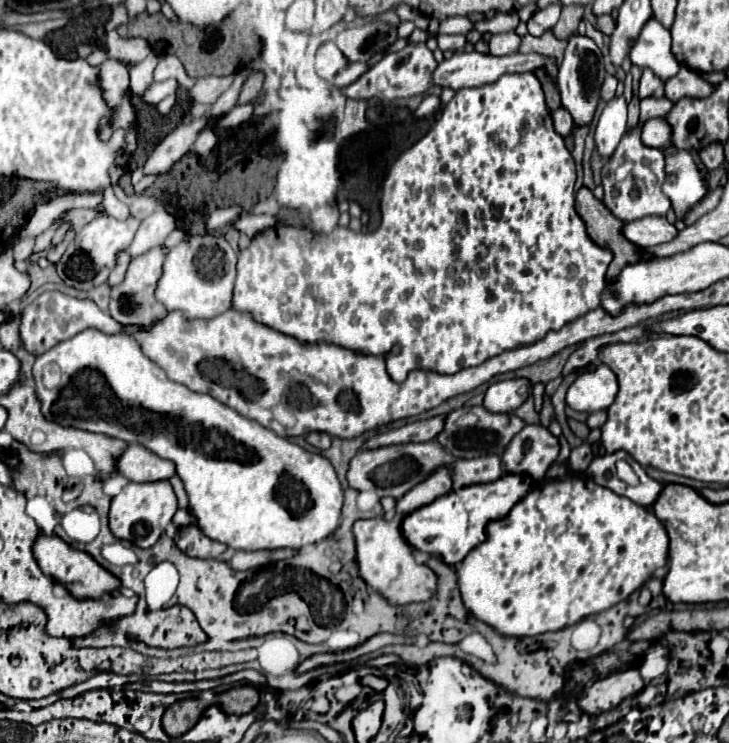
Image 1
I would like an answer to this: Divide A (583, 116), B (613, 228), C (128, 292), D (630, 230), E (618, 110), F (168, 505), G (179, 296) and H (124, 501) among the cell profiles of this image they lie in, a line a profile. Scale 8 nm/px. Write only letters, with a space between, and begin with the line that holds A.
A
B
C
D
E
F H
G

